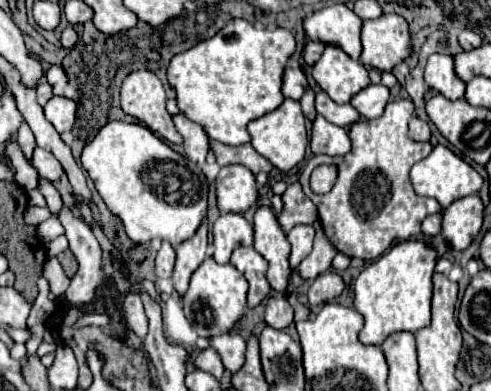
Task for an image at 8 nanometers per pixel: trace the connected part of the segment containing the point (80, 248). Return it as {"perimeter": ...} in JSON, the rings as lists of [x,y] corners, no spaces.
{"perimeter":[[[62,205],[60,213],[54,215],[70,241],[70,249],[74,257],[78,259],[78,273],[70,281],[70,287],[66,289],[66,299],[72,305],[86,305],[92,303],[96,297],[96,289],[104,279],[102,271],[102,251],[92,235],[92,229],[78,217],[68,205]]]}

